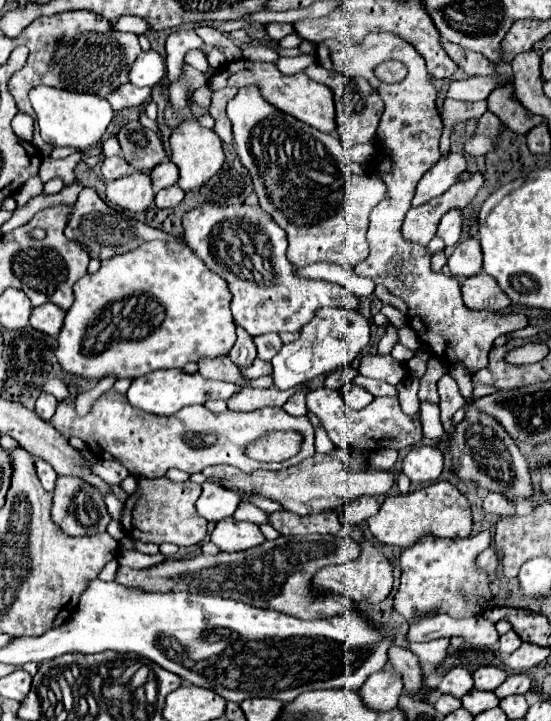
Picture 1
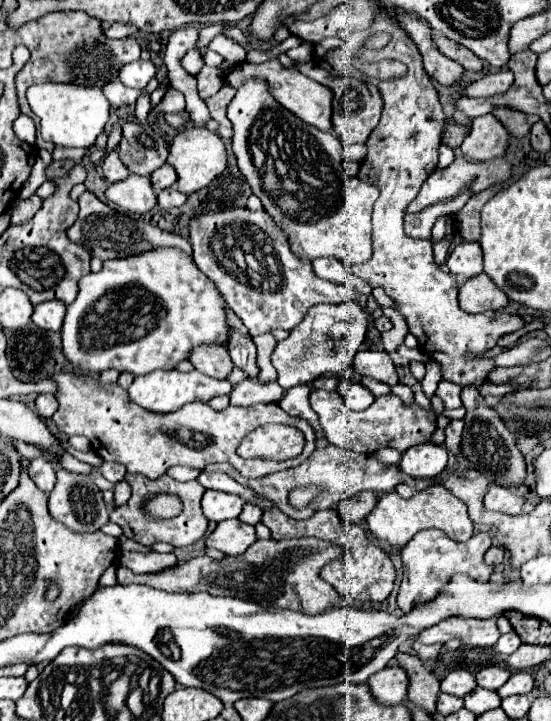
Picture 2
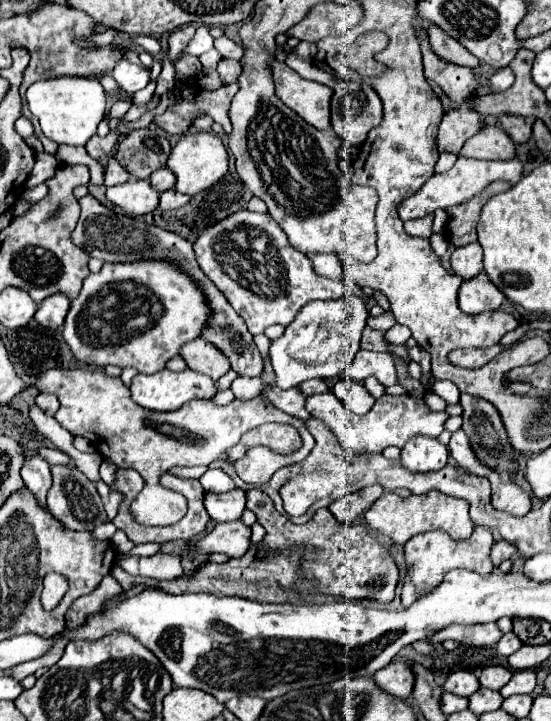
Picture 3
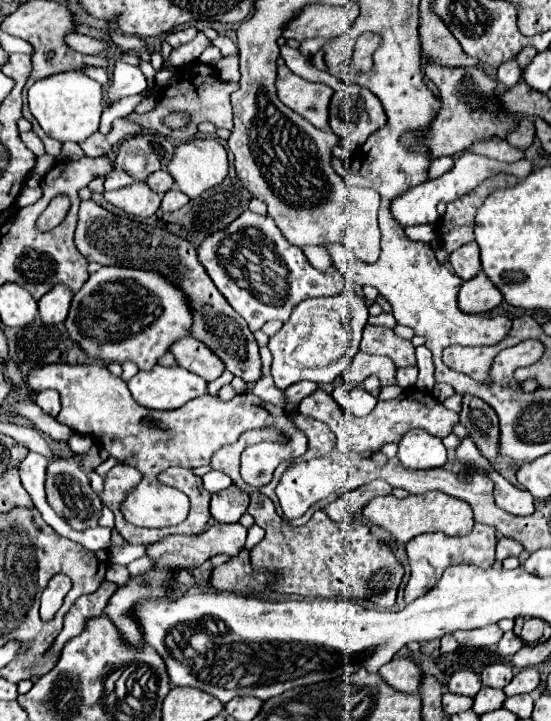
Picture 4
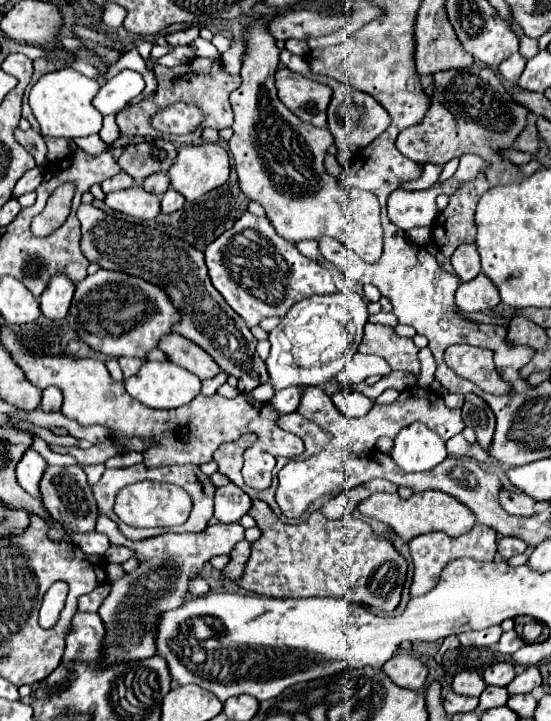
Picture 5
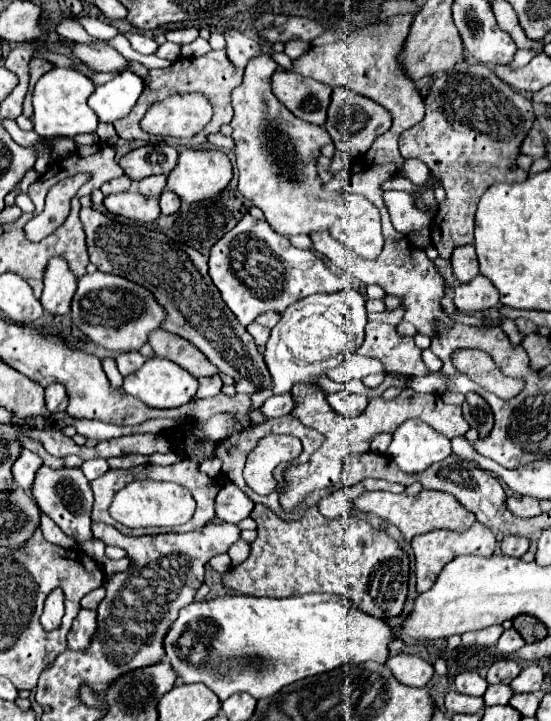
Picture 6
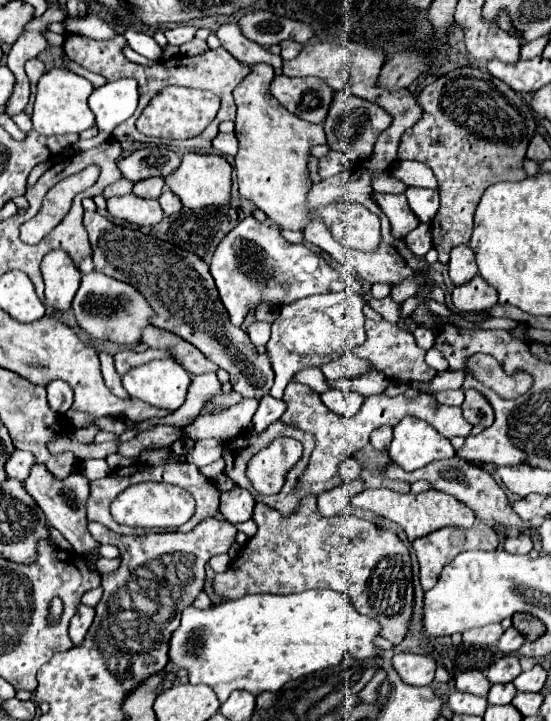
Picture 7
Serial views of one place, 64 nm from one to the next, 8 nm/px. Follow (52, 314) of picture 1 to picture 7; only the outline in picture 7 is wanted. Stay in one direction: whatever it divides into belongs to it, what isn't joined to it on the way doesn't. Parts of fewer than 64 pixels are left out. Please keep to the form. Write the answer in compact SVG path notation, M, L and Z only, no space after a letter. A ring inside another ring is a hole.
M54 250L44 256L40 268L46 284L44 304L52 310L70 310L72 298L80 284L80 270L62 250Z

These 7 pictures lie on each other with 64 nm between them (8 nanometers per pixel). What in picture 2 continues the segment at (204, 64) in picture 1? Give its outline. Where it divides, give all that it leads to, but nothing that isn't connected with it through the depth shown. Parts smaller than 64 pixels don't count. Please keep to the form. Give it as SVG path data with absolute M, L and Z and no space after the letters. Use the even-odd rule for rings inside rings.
M190 50L190 52L182 58L182 66L184 66L184 70L186 70L188 74L196 76L196 74L202 70L202 66L204 66L202 54L200 54L198 50Z

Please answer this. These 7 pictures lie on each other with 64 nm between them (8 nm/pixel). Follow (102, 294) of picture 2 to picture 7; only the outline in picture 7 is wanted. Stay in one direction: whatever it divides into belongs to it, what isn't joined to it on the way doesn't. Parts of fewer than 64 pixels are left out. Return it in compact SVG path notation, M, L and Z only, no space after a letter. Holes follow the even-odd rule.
M100 272L82 276L80 288L72 302L72 310L78 326L86 330L94 340L114 342L120 346L138 344L142 340L142 330L150 326L150 320L156 314L148 300L132 284L104 276Z

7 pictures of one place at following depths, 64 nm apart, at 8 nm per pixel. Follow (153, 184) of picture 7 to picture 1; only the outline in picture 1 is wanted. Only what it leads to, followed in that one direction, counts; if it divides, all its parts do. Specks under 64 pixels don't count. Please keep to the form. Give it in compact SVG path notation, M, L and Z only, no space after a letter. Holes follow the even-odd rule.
M170 160L162 162L152 170L150 178L152 178L152 184L154 184L154 192L160 192L162 188L168 188L168 186L178 182L178 168Z

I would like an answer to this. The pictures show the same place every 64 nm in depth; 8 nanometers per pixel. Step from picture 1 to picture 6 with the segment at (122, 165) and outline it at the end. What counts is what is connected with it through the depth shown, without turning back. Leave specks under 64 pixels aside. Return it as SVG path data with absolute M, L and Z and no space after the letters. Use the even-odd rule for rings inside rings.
M120 176L120 178L114 178L114 180L106 182L100 190L102 190L104 196L108 196L108 194L112 194L112 192L124 192L124 190L128 190L130 186L132 186L132 180L130 180L128 176Z

